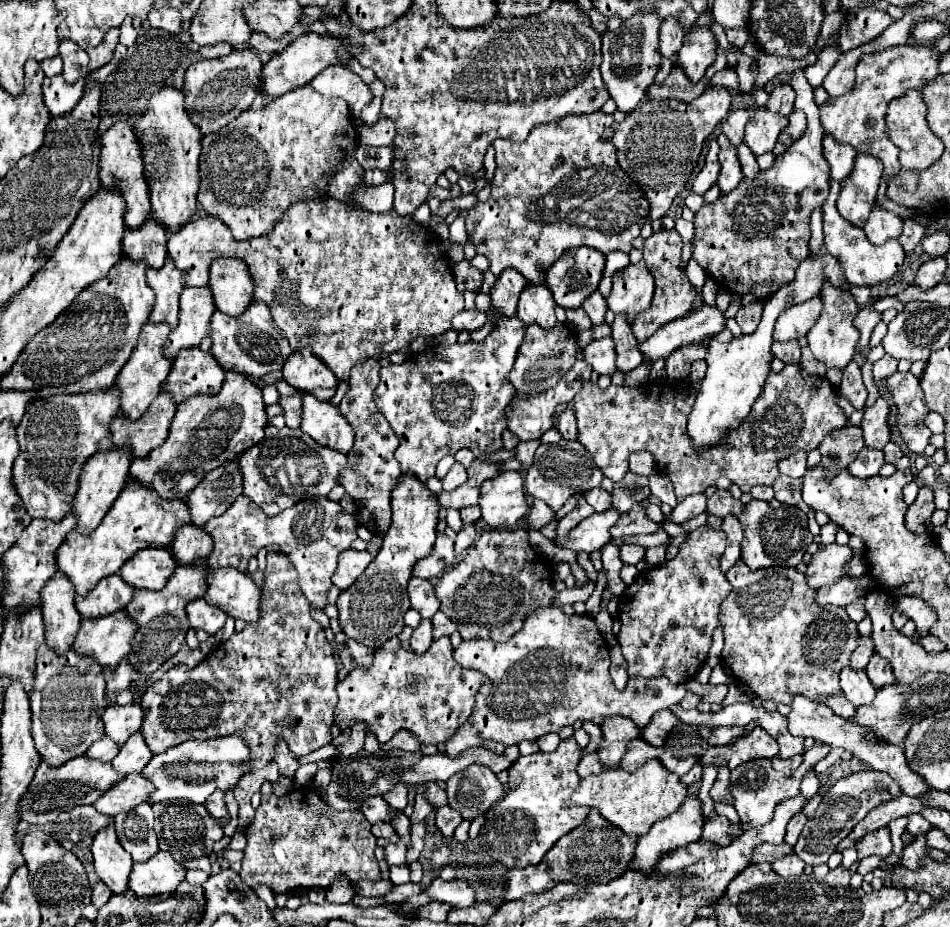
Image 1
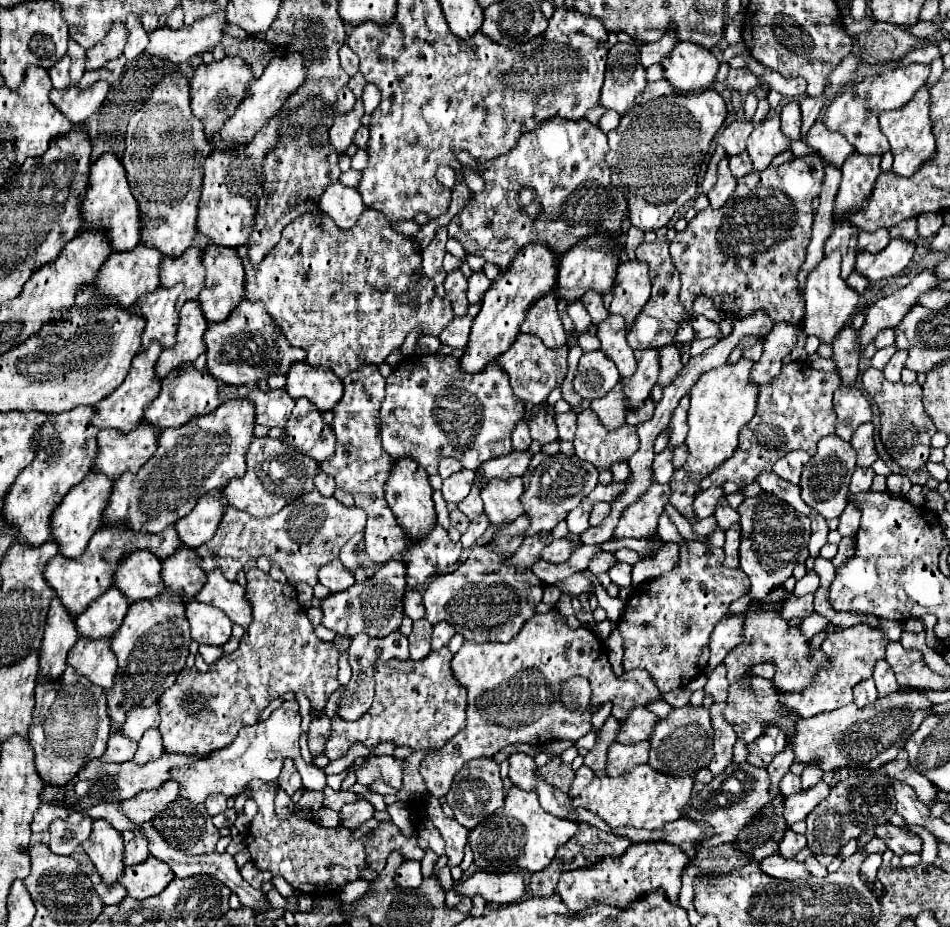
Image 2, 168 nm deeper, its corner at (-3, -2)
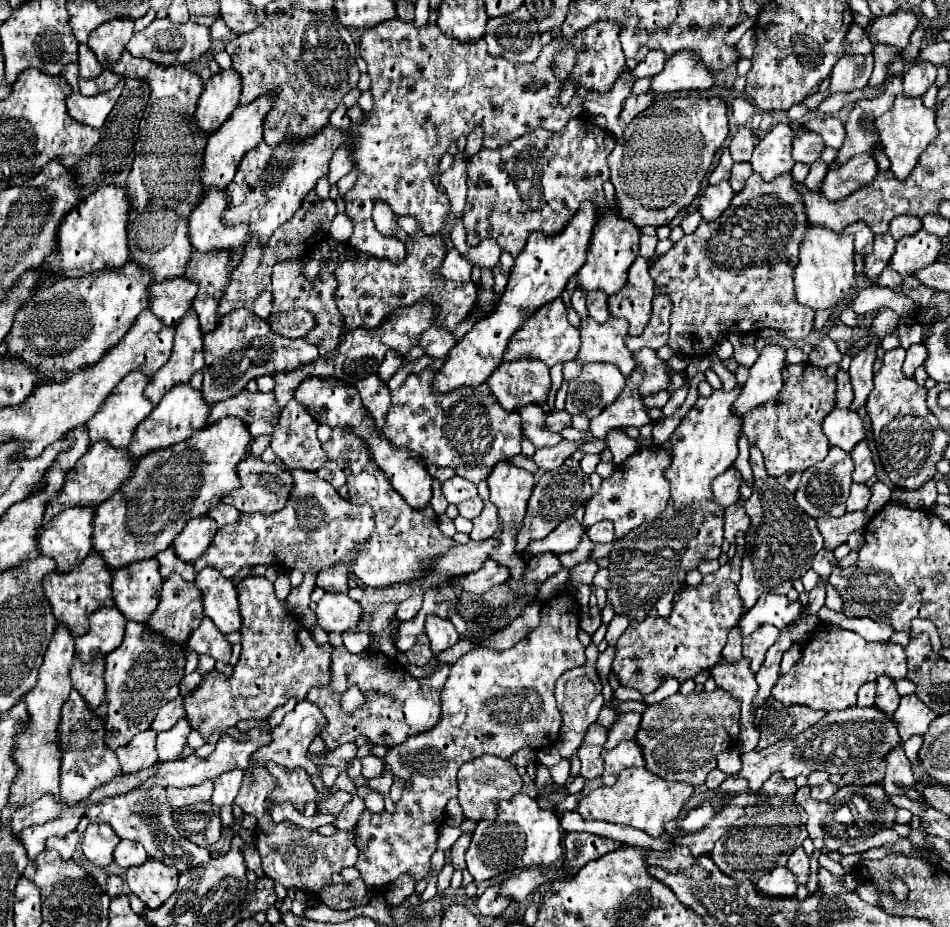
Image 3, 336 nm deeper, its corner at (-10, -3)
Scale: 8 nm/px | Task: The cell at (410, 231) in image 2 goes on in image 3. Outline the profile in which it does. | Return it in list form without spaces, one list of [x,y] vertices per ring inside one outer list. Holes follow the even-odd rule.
[[[376,202],[372,208],[372,220],[376,224],[376,228],[384,234],[390,236],[398,224],[396,224],[396,214],[392,214],[392,208],[386,202]]]

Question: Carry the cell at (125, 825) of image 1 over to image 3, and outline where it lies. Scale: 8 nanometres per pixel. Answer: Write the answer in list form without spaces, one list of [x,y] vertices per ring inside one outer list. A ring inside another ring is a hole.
[[[120,840],[120,844],[114,850],[114,862],[120,868],[130,868],[130,866],[138,866],[144,864],[148,860],[144,848],[138,842],[132,840]]]

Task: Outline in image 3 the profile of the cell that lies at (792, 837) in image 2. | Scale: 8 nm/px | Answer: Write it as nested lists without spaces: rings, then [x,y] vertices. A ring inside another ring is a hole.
[[[802,846],[794,850],[794,854],[790,856],[786,868],[796,876],[798,886],[808,884],[808,880],[810,880],[810,858],[806,856],[806,852],[804,852]]]

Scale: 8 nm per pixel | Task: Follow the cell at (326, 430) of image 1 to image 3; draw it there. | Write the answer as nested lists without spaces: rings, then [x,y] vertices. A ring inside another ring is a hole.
[[[290,400],[288,406],[280,412],[276,430],[272,432],[270,448],[274,450],[274,454],[282,460],[282,464],[286,468],[304,468],[304,470],[316,472],[328,460],[316,438],[316,428],[318,428],[316,420],[304,410],[304,406],[300,406],[300,402],[296,402],[296,400]]]

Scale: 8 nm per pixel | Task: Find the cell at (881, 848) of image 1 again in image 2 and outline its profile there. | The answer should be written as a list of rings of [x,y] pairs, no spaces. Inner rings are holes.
[[[883,823],[875,829],[875,835],[879,839],[883,839],[887,843],[887,847],[895,853],[895,855],[903,855],[907,851],[921,851],[921,837],[909,831],[903,831],[901,827],[895,827],[891,823]]]

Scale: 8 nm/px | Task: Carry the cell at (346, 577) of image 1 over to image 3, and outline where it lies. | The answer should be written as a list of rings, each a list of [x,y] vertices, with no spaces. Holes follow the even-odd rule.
[[[336,564],[318,572],[316,586],[324,592],[342,592],[348,594],[348,568],[346,564]]]

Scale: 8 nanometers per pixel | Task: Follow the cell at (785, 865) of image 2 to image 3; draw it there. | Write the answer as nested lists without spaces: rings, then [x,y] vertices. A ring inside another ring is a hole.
[[[776,868],[768,874],[764,874],[758,882],[756,882],[756,890],[762,896],[768,898],[790,898],[796,894],[798,886],[796,880],[792,878],[792,874],[788,874],[788,868]]]

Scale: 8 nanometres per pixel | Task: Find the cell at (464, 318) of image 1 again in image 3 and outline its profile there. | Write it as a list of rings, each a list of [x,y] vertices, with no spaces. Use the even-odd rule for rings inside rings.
[[[430,326],[428,330],[424,330],[418,338],[418,346],[424,348],[424,354],[436,360],[444,360],[448,350],[454,344],[456,344],[456,338],[450,334],[450,330],[436,330],[436,326]]]

